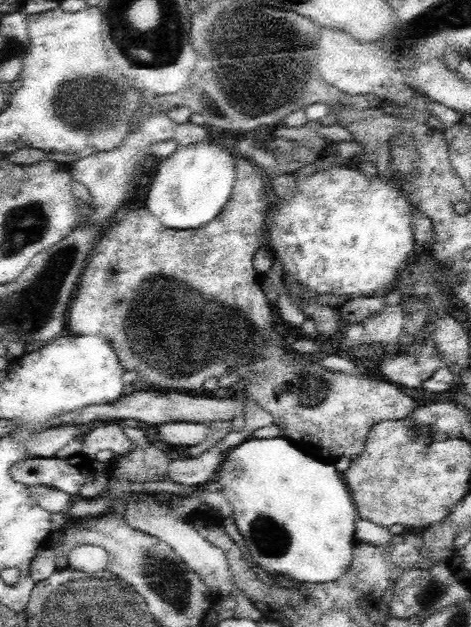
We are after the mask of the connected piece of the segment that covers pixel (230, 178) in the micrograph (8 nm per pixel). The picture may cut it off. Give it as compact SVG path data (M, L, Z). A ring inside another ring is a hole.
M198 141L178 147L170 157L164 157L146 185L146 209L158 217L168 229L198 229L214 221L230 201L236 183L236 151L218 141Z

